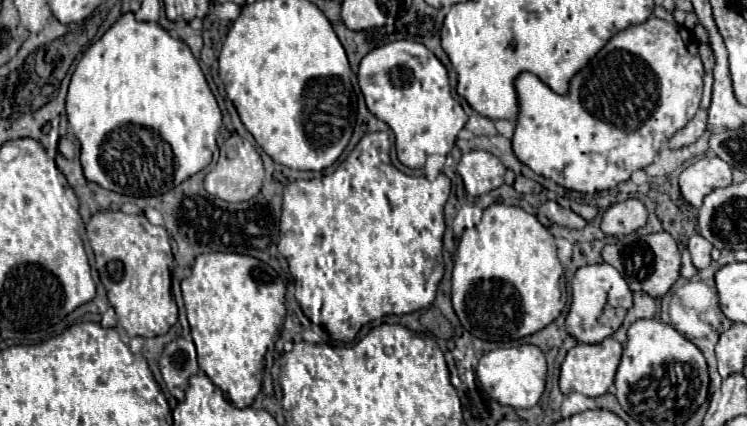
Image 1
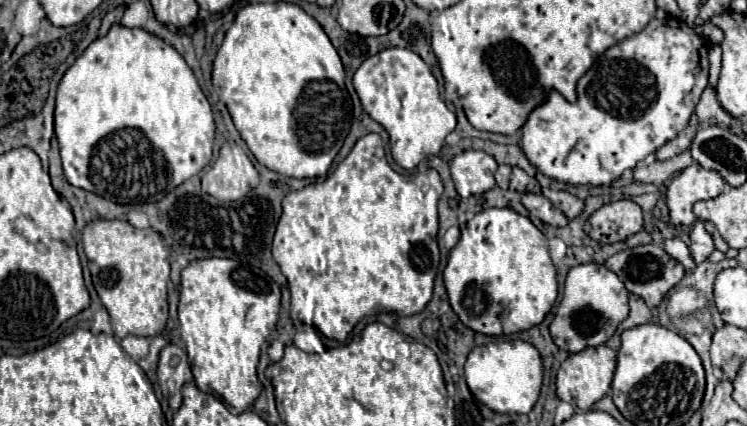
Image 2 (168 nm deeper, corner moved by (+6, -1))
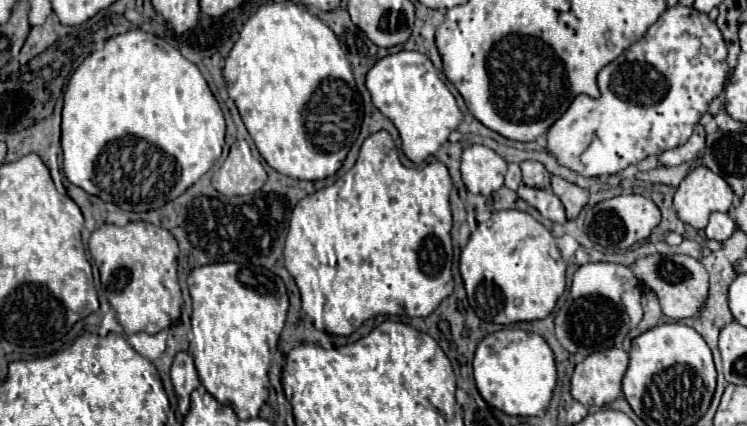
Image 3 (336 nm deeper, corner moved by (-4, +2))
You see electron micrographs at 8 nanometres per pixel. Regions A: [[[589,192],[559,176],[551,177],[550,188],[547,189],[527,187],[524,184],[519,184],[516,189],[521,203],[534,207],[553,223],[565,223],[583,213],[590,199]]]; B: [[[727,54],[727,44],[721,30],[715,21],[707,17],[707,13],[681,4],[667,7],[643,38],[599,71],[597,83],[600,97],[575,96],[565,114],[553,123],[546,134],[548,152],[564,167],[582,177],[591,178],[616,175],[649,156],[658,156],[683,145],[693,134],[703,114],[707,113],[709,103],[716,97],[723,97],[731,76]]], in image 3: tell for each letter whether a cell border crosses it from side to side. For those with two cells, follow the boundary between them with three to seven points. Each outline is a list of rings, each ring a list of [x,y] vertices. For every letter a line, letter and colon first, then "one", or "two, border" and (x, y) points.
A: two, border (550, 187), (563, 205), (568, 219)
B: one

